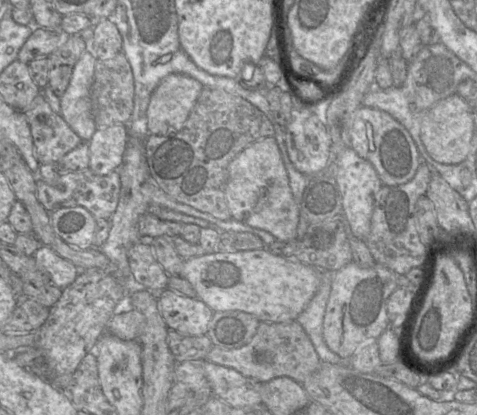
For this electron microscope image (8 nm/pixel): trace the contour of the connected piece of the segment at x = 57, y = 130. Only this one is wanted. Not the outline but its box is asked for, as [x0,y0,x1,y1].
[24,89,83,164]

